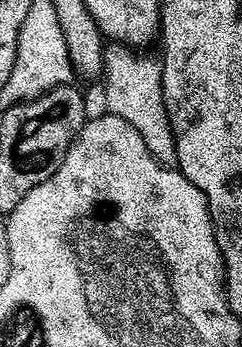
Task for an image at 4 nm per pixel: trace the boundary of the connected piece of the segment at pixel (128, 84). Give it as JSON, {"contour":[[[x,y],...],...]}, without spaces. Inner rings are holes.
{"contour":[[[120,43],[106,44],[104,108],[126,123],[131,123],[131,127],[139,131],[143,143],[147,143],[147,151],[151,151],[151,155],[160,165],[173,167],[177,164],[177,148],[163,99],[161,63],[156,56],[148,57],[145,53],[148,52]]]}

